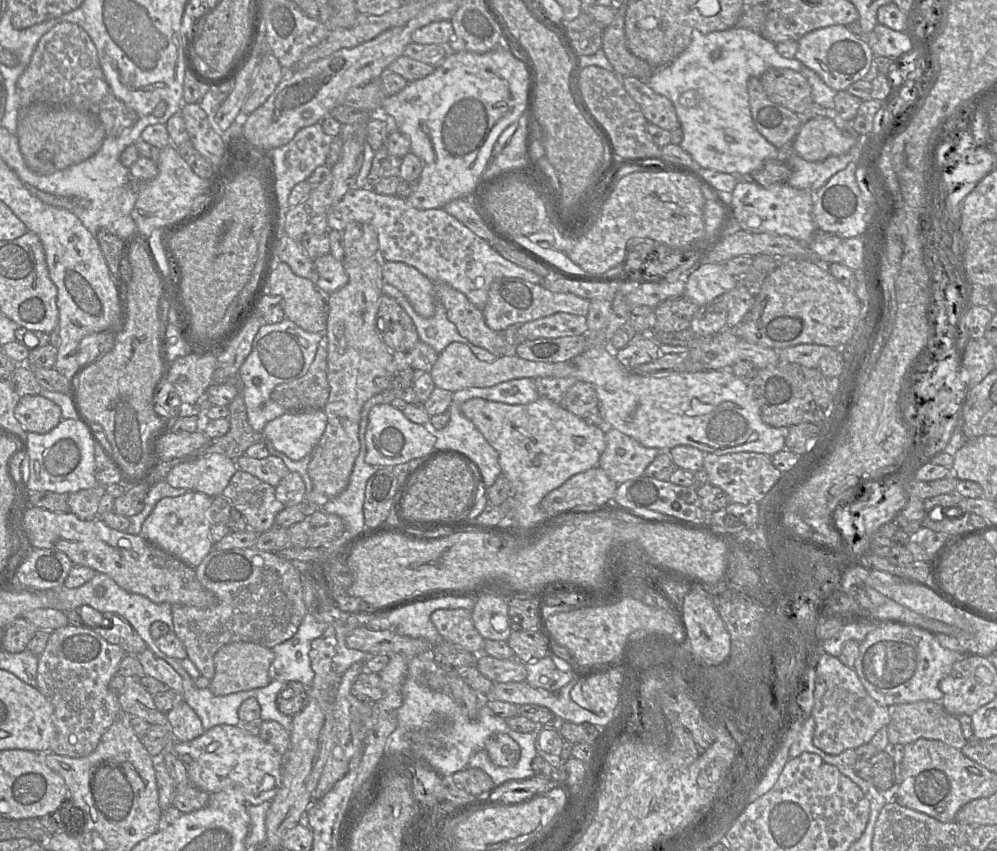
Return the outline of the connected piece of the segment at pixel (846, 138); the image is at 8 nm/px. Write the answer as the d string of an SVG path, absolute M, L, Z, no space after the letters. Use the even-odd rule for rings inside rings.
M827 117L813 118L802 125L799 133L793 140L794 151L804 160L810 162L823 161L829 156L844 154L856 144L853 136L845 135L834 123Z

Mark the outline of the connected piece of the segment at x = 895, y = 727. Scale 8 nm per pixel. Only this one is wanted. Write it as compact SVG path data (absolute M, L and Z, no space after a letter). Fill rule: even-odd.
M921 700L892 705L888 709L890 722L887 728L891 748L902 748L920 738L939 740L960 750L968 742L962 733L958 717L947 712L940 702Z

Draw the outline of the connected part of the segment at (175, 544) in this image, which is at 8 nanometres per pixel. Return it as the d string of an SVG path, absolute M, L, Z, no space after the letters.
M192 491L161 499L142 525L141 536L166 553L196 569L215 544L210 539L209 508L214 497Z

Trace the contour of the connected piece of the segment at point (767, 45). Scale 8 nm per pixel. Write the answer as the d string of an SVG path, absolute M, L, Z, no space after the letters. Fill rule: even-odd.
M742 27L709 34L697 33L692 37L690 45L674 61L661 69L655 69L654 74L645 82L654 92L665 96L673 103L684 134L680 146L699 166L738 177L751 177L768 161L782 160L781 151L757 130L749 104L749 78L761 77L771 68L788 68L801 72L811 86L813 101L826 108L835 108L834 99L837 91L829 87L815 71L795 58L782 57L777 51L776 44L761 34ZM715 51L719 51L719 57L713 60L712 53Z

